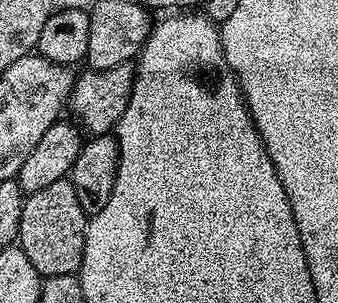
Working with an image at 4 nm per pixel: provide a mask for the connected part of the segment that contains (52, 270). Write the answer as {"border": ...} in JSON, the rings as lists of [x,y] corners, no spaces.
{"border":[[[70,179],[49,183],[49,187],[26,194],[19,228],[20,249],[29,255],[29,263],[37,267],[40,277],[78,274],[85,251],[85,231],[89,214],[77,199],[77,191]]]}

